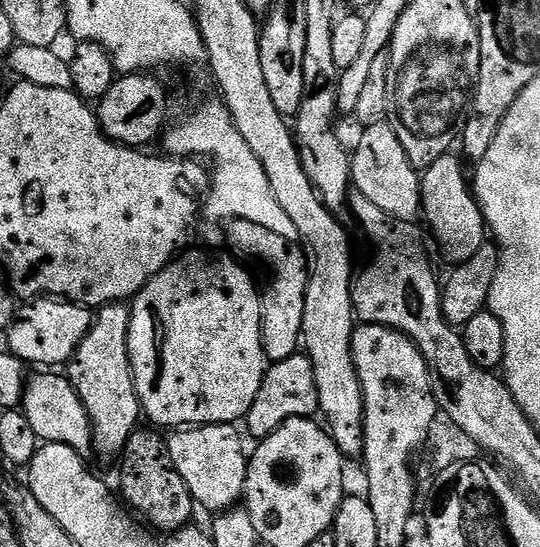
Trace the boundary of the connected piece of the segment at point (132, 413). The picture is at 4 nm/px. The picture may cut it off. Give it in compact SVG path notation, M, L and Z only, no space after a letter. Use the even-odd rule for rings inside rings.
M111 302L100 307L93 319L93 327L87 336L83 336L67 366L69 382L79 400L83 400L83 408L87 408L89 423L93 426L93 450L105 458L116 459L124 453L129 437L139 430L137 421L143 418L129 363L129 311L130 307L125 302Z

